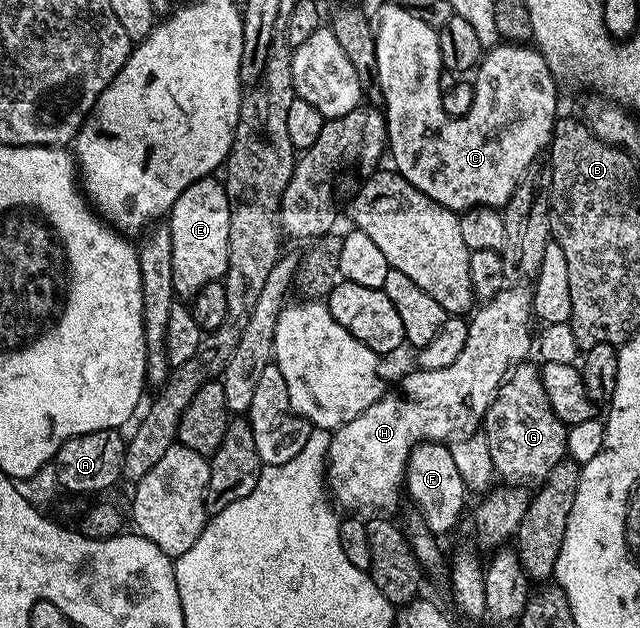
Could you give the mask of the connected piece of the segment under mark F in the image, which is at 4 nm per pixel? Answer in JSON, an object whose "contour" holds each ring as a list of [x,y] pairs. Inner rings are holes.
{"contour":[[[424,442],[412,450],[407,463],[405,492],[411,495],[423,515],[422,523],[433,534],[451,532],[458,526],[459,515],[463,512],[463,499],[469,496],[469,489],[453,462],[453,454],[443,442]]]}

